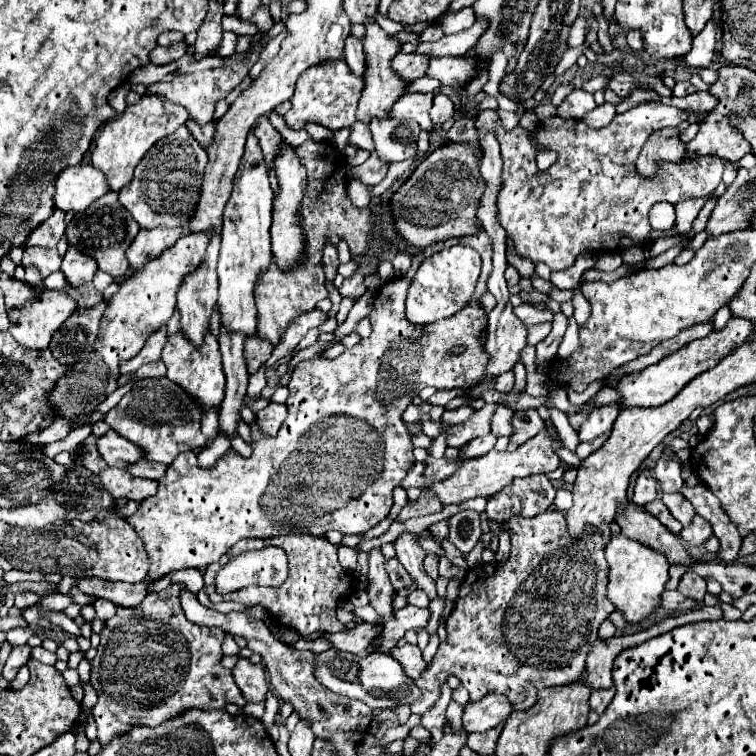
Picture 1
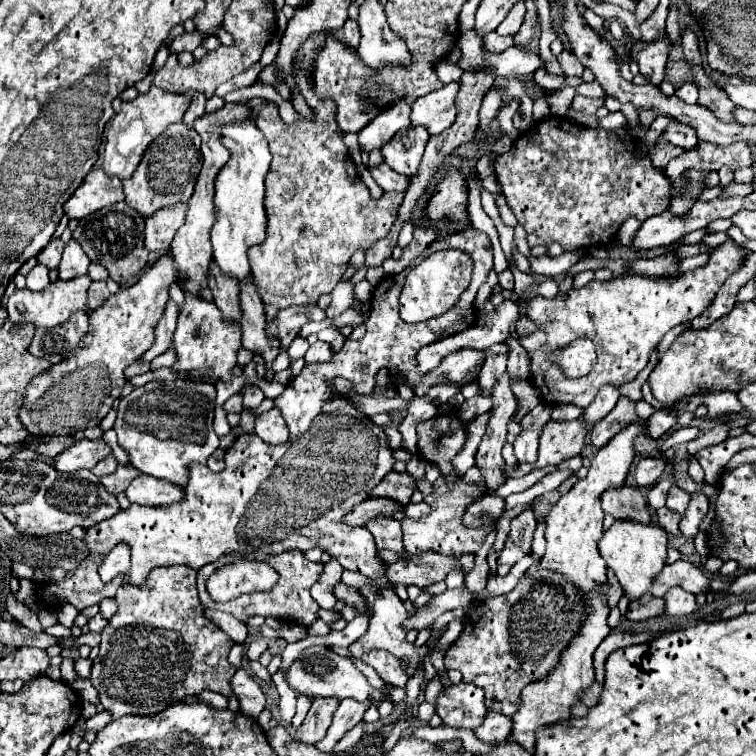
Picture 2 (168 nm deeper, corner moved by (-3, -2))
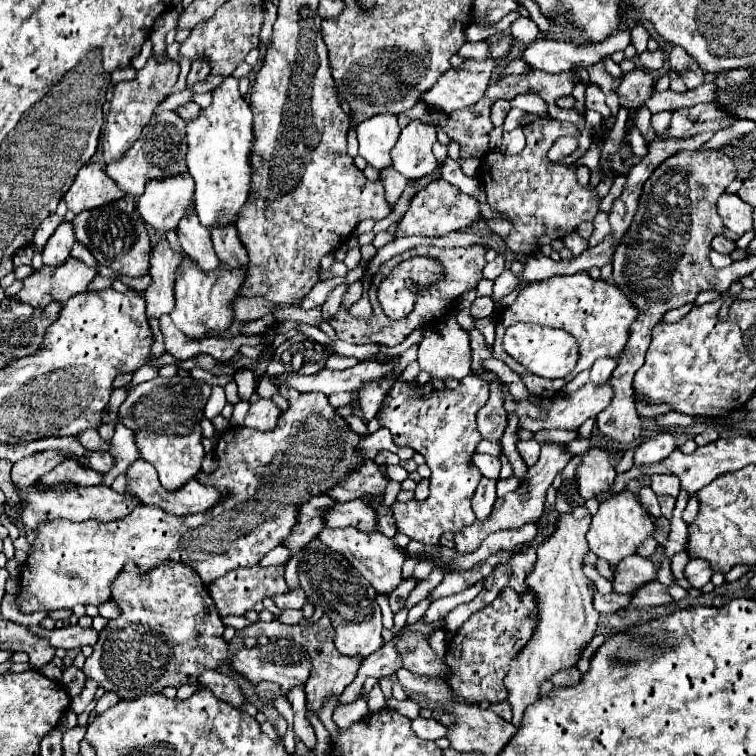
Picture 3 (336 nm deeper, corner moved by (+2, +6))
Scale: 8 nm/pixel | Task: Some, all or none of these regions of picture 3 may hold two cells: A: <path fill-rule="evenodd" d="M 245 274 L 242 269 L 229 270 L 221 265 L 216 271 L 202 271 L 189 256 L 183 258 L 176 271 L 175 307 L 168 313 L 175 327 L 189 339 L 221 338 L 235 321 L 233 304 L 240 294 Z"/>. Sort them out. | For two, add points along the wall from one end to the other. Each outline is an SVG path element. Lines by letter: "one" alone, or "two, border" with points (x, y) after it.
A: one

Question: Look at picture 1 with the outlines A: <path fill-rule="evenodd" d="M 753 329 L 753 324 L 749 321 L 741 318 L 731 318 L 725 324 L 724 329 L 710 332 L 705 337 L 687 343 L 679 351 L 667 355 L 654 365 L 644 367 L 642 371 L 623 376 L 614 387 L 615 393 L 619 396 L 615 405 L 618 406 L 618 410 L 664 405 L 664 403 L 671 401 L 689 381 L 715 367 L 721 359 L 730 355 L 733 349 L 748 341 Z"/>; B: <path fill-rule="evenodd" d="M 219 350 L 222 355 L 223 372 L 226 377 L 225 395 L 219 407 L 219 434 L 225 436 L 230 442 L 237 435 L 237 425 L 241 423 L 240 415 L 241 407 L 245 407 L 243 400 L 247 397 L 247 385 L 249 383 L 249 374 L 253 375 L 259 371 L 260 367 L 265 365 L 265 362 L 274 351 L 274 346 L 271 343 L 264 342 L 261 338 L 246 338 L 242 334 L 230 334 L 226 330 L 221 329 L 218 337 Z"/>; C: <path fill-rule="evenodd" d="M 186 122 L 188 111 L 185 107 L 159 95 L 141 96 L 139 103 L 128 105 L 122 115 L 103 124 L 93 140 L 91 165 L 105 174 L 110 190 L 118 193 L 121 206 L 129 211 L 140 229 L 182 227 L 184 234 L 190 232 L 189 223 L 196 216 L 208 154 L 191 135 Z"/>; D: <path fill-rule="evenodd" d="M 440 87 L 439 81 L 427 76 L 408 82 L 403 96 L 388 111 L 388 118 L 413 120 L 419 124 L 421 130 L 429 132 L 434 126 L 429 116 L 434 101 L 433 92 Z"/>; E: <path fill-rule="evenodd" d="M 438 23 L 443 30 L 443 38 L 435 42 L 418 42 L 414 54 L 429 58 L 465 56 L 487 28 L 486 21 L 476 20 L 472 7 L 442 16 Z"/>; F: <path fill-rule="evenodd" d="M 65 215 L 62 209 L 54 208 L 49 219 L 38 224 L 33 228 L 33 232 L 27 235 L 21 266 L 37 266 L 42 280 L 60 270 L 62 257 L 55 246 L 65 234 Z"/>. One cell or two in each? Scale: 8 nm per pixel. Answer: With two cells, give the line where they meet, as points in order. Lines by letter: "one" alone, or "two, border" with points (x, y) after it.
A: one
B: two, border (246, 338), (243, 344), (243, 360), (249, 373)
C: two, border (184, 125), (181, 124), (161, 138), (138, 161), (133, 169), (132, 179), (119, 193)
D: two, border (432, 92), (418, 91), (404, 94)
E: two, border (475, 19), (467, 28), (456, 33), (444, 35)
F: two, border (25, 246), (43, 245), (54, 247)

